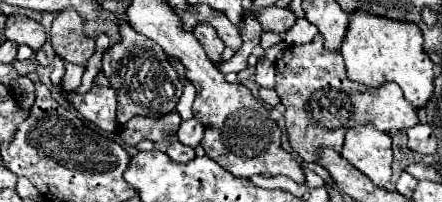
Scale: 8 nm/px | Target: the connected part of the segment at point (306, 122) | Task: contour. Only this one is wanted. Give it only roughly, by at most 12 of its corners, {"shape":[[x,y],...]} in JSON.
{"shape":[[323,38],[275,62],[293,152],[419,122],[397,84],[363,88]]}

